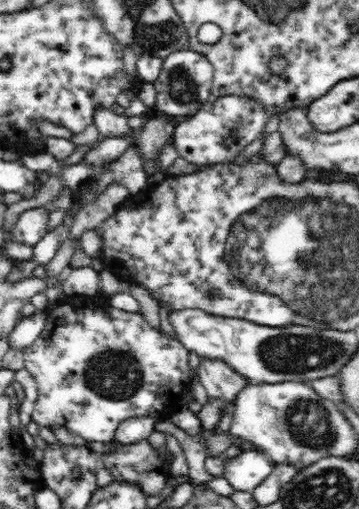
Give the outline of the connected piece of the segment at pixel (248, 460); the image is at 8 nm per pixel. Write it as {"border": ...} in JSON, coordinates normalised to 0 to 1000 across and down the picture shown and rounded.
{"border":[[[719,882],[677,884],[663,898],[630,902],[621,910],[630,916],[630,921],[624,921],[624,939],[635,943],[655,963],[677,967],[699,967],[716,953],[724,953],[724,949],[752,935],[769,912],[735,888]]]}

